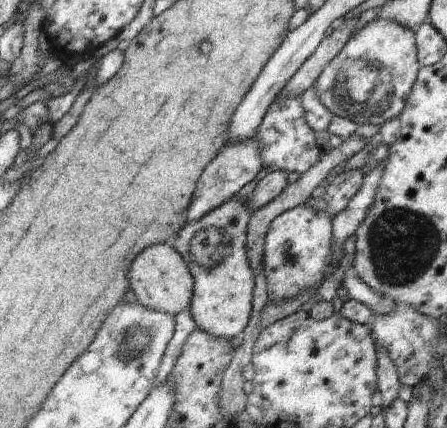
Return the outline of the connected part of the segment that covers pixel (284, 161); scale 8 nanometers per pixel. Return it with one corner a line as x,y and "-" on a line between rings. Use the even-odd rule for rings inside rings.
301,97
281,98
269,107
263,124
254,136
257,146
261,148
263,168
267,168
269,173
283,170
283,172
298,172
302,175
322,161
324,151
317,144
316,130
307,124
305,116
307,112
301,104

